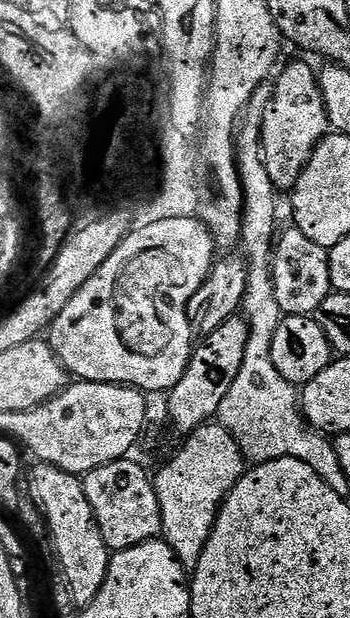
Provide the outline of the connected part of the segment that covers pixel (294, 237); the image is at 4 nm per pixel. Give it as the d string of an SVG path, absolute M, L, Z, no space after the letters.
M297 229L283 230L277 236L274 245L274 262L270 268L276 289L276 301L280 304L283 316L313 316L320 305L332 294L328 261L330 253L327 248L316 245L312 237L304 237Z

